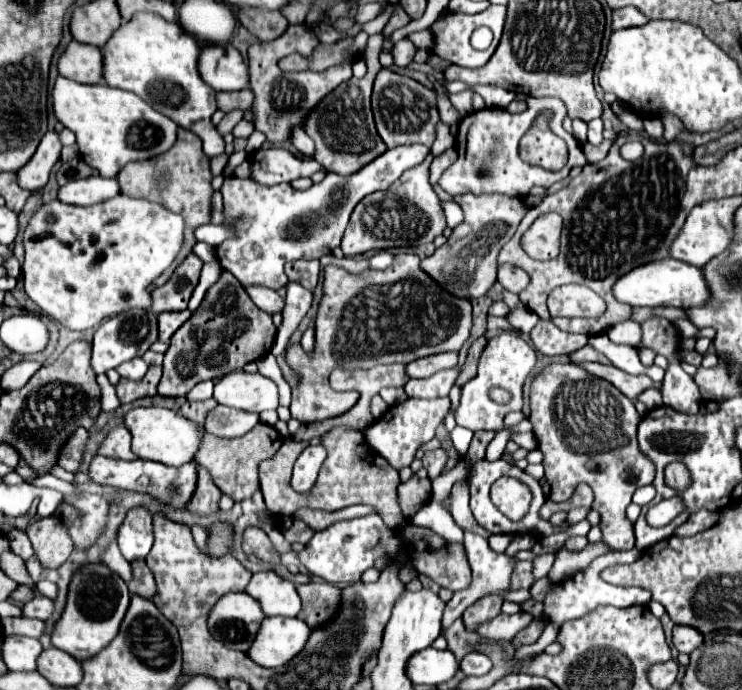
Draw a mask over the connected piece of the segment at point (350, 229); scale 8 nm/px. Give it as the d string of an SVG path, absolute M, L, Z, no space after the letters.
M429 155L421 165L405 171L387 191L375 191L357 203L341 239L345 255L363 255L373 249L423 247L425 243L433 243L433 239L445 231L447 221L441 199L429 185L431 161L433 157Z

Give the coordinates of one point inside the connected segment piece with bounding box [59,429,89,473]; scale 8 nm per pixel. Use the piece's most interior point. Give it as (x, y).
(71, 457)

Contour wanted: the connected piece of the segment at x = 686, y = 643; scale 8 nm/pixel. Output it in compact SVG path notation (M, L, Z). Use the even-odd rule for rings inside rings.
M675 625L675 629L673 629L673 645L677 647L679 653L687 653L689 655L691 651L695 651L697 647L703 645L703 637L695 629Z

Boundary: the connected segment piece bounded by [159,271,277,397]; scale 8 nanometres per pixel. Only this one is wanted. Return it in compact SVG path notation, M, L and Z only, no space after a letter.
M223 271L221 279L207 291L199 309L171 337L171 345L163 361L159 393L181 397L201 381L215 381L225 373L243 369L247 363L257 361L269 353L275 333L277 329L271 321L271 315L257 309L243 285L229 271Z

